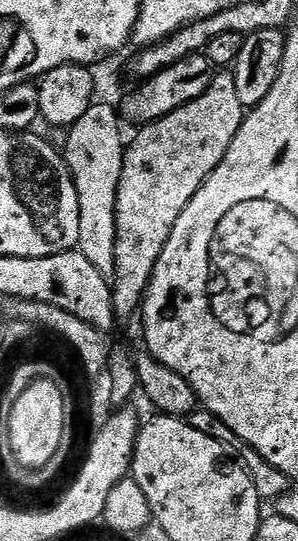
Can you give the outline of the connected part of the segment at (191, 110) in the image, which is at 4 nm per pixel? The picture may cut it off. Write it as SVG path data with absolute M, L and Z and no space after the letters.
M223 69L196 100L146 124L140 130L143 132L130 141L116 199L116 265L111 296L120 320L142 308L155 262L165 249L165 241L169 241L169 233L173 233L173 225L177 225L177 217L229 153L244 114L234 74Z

